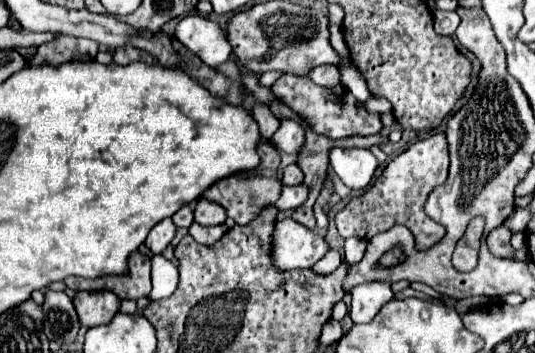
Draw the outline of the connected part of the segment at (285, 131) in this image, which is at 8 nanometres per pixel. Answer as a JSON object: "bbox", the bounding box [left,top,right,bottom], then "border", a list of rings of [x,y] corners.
{"bbox":[270,119,304,154],"border":[[[284,119],[280,121],[280,127],[270,140],[278,150],[296,154],[304,144],[304,128],[294,120]]]}

